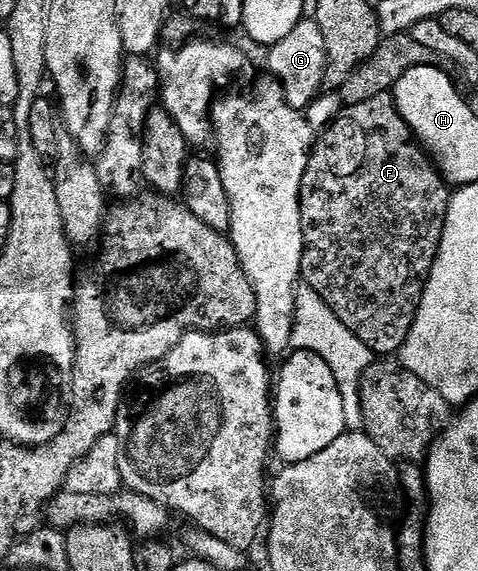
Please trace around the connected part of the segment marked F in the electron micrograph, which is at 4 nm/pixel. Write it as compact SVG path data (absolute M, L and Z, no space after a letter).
M392 93L374 96L371 100L354 106L345 106L332 125L316 139L315 149L312 156L309 157L307 172L303 176L301 185L301 223L305 237L301 278L304 285L319 292L319 296L335 312L335 316L339 316L339 320L343 320L343 324L347 324L347 328L351 328L351 332L355 332L355 336L359 336L359 340L363 340L363 344L367 344L367 348L373 351L374 355L396 355L415 324L417 309L425 291L425 282L429 278L429 273L439 252L450 197L449 183L442 178L433 159L415 141L413 129L405 123L403 116L397 111L397 99L393 97Z

